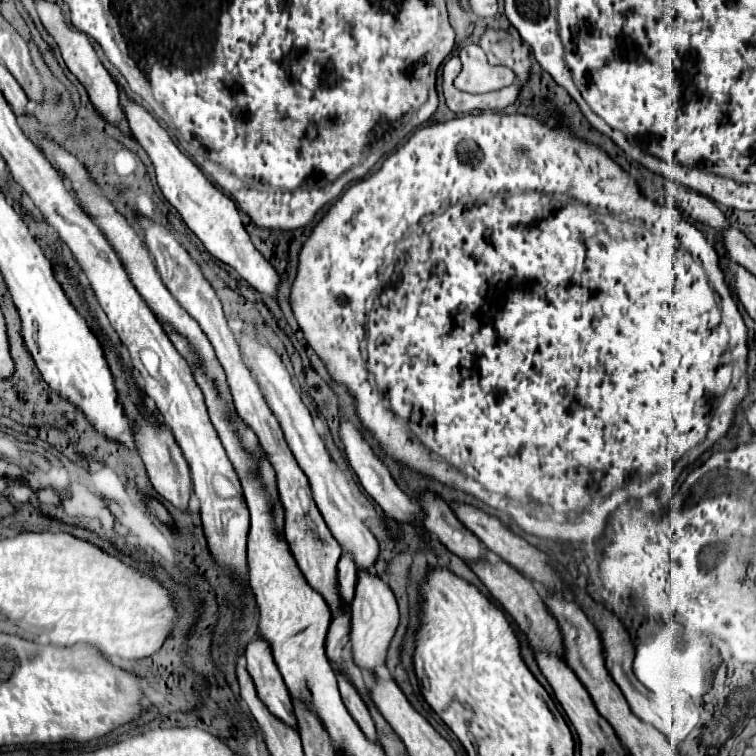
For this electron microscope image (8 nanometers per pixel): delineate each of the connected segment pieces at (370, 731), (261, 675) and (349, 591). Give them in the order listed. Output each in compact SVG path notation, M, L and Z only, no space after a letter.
M337 673L337 681L339 681L339 691L341 691L341 697L345 701L345 707L349 709L351 717L357 721L359 729L363 731L363 735L369 739L369 741L377 741L377 729L375 729L375 723L369 715L369 709L365 705L365 701L361 699L361 695L357 693L357 689L353 689L353 685L347 681L347 677L343 677L343 673Z
M257 635L247 645L245 657L247 657L247 669L257 685L261 701L269 707L271 713L281 717L281 721L297 727L291 695L289 695L287 685L285 685L285 681L275 665L271 645L263 637Z
M343 553L339 561L339 585L341 585L341 597L345 597L345 605L351 603L357 583L357 565L351 559L351 555Z

